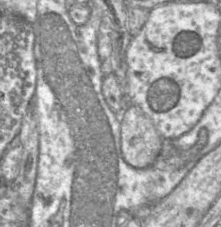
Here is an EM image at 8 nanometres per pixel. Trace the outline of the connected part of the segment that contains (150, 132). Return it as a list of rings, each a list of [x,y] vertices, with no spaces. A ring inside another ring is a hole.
[[[129,104],[120,117],[121,151],[124,160],[135,168],[151,166],[163,145],[163,138],[153,122],[134,104]]]

